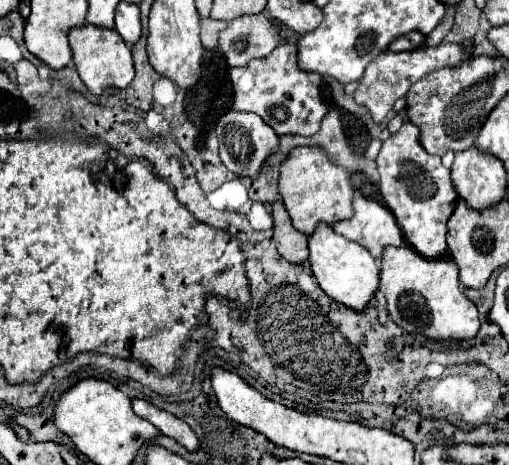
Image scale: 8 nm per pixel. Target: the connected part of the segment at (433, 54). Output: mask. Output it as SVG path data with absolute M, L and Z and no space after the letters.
M439 44L435 48L425 48L425 50L413 50L413 52L385 52L379 54L363 72L363 78L359 80L359 86L353 94L355 102L361 106L367 106L373 122L381 124L385 120L385 114L391 110L391 106L407 94L407 90L427 74L427 70L437 70L439 66L455 66L455 62L461 62L467 58L465 50L459 44Z

